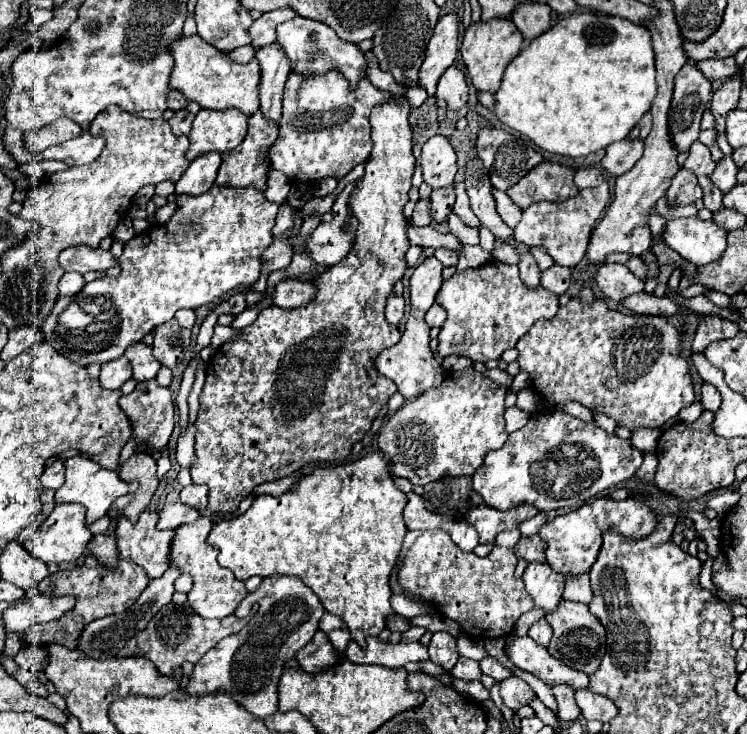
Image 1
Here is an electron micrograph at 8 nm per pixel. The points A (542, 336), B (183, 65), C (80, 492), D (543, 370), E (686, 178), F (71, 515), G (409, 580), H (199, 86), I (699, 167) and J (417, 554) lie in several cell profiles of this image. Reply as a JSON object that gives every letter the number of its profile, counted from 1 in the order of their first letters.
{"A":1,"B":2,"C":3,"D":1,"E":4,"F":5,"G":6,"H":2,"I":7,"J":6}

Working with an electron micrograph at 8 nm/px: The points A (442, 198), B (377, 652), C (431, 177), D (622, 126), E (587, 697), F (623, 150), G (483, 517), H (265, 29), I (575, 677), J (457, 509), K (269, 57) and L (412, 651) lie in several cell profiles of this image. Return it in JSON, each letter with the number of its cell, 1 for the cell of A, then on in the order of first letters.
{"A":1,"B":2,"C":3,"D":4,"E":5,"F":6,"G":7,"H":8,"I":9,"J":10,"K":11,"L":2}

